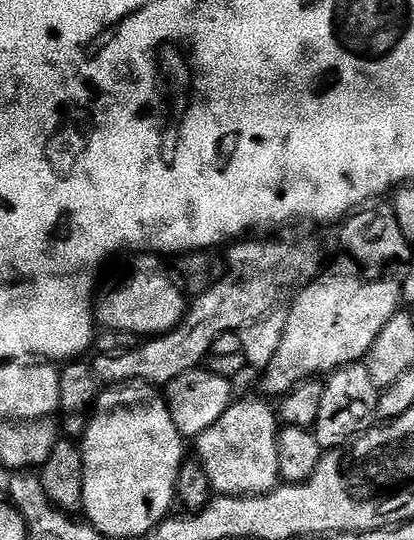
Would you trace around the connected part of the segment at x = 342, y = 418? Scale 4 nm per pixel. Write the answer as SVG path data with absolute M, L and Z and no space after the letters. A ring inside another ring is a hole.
M362 364L336 370L325 379L320 400L320 416L316 416L316 424L312 427L323 451L341 450L375 425L379 393L379 387L372 384L372 376L368 376L366 367Z

